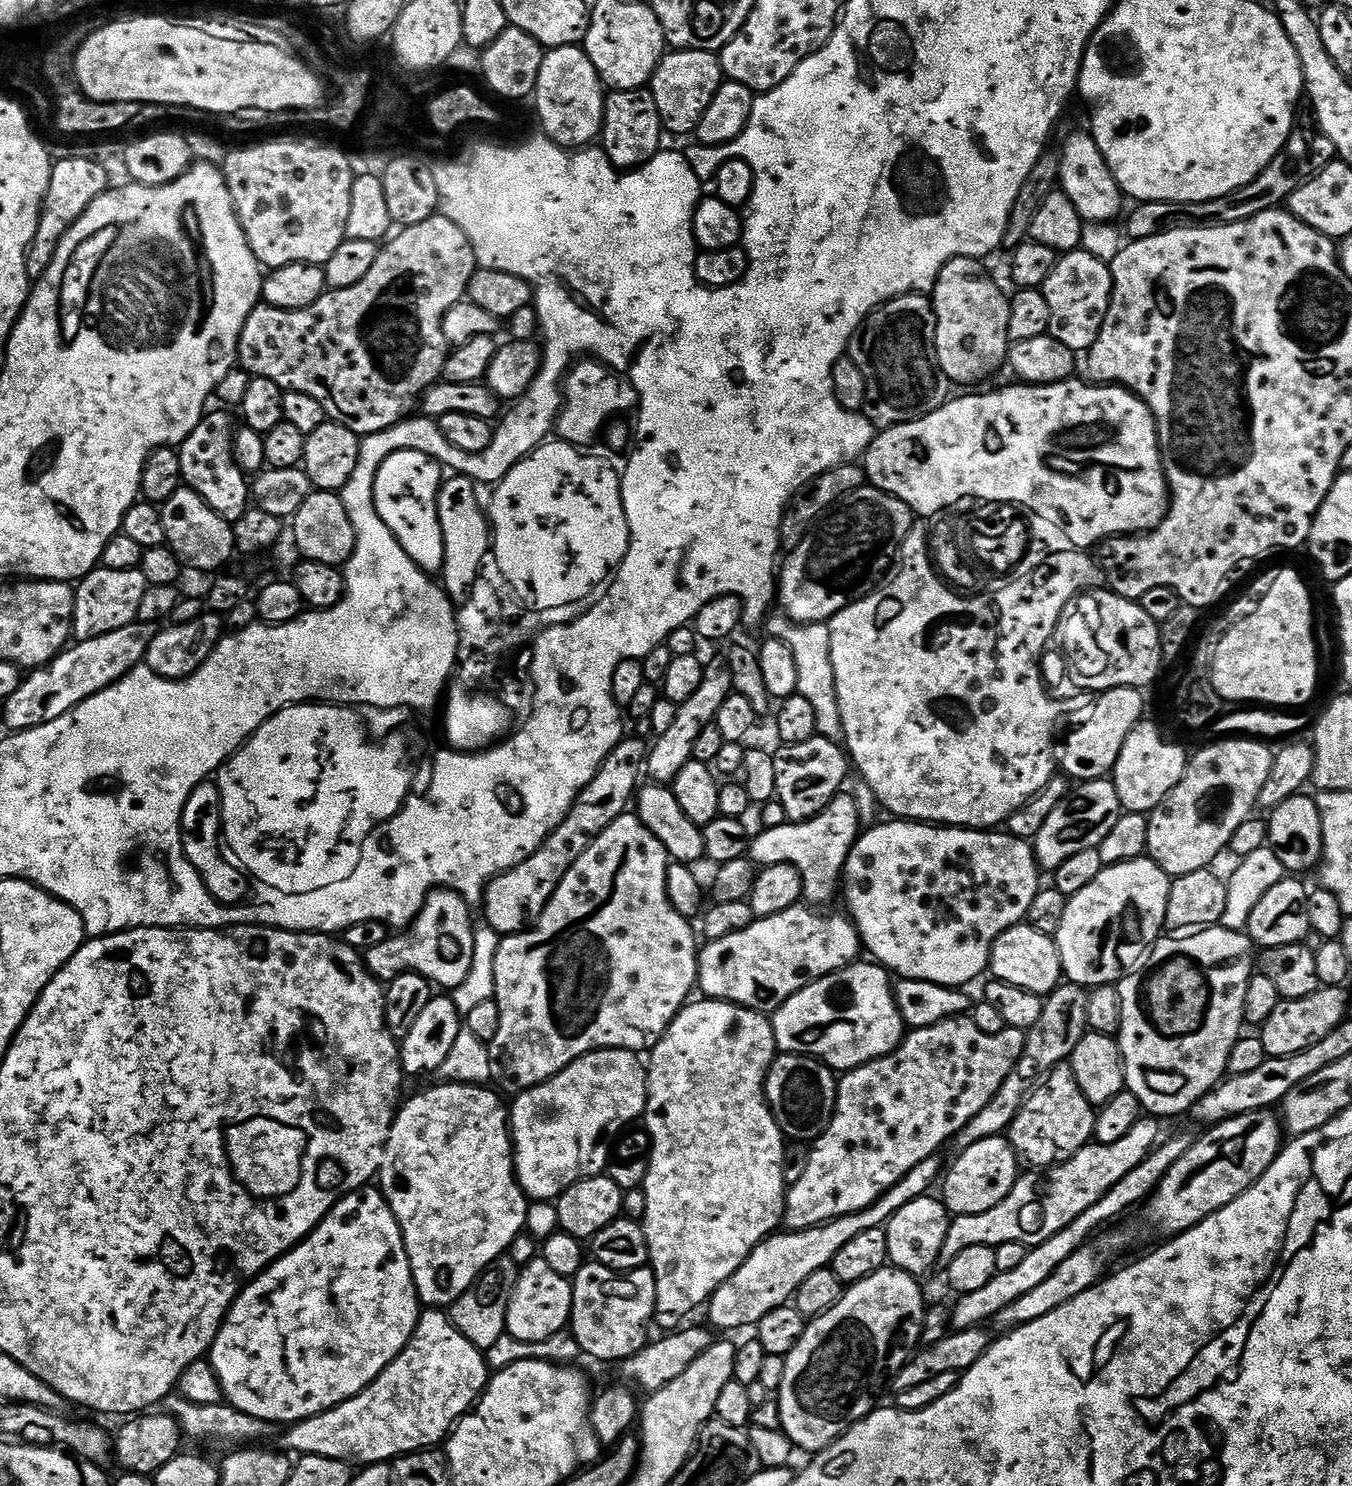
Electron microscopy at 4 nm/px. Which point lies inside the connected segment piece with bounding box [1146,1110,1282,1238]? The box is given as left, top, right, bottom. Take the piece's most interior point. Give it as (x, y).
(1230, 1158)

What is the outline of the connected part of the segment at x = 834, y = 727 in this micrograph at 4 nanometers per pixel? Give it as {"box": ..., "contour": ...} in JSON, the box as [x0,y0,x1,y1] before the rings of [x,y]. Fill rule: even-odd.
{"box":[767,614,844,741],"contour":[[[783,614],[773,615],[767,621],[767,635],[773,640],[785,643],[794,656],[797,666],[797,693],[814,706],[816,731],[827,740],[843,741],[844,727],[838,706],[838,690],[834,682],[834,662],[830,658],[830,630],[828,624],[795,624]],[[773,619],[773,620],[772,620]],[[772,620],[772,621],[771,621]]]}

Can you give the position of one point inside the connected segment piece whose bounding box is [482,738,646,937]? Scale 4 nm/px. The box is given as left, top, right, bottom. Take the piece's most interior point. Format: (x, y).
(514, 900)

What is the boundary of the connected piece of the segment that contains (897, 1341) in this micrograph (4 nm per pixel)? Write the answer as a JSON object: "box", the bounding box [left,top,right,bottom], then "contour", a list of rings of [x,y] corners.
{"box":[778,1266,926,1453],"contour":[[[885,1266],[851,1285],[830,1310],[807,1321],[798,1346],[794,1346],[794,1350],[784,1357],[784,1373],[778,1393],[780,1428],[799,1451],[801,1448],[804,1452],[823,1453],[856,1427],[859,1420],[871,1417],[874,1411],[872,1403],[880,1388],[887,1384],[889,1387],[894,1370],[903,1368],[920,1344],[926,1313],[920,1283],[917,1277],[900,1268]]]}

